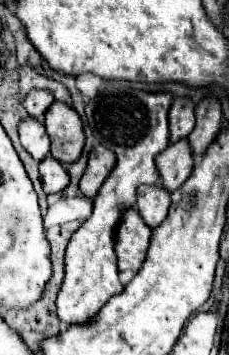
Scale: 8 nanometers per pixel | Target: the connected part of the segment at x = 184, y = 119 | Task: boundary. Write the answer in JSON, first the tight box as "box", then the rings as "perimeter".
{"box":[169,97,195,143],"perimeter":[[[187,97],[173,99],[169,109],[169,143],[189,137],[195,127],[195,105]]]}

